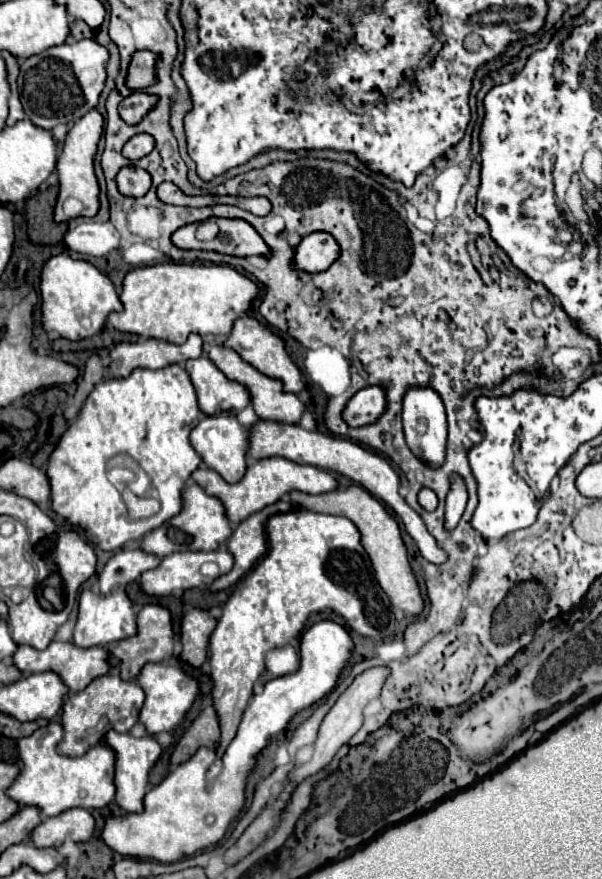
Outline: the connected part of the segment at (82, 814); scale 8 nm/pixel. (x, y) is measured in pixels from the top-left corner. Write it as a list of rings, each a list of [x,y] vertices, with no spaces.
[[[87,809],[65,811],[57,817],[45,819],[37,829],[33,829],[31,841],[35,847],[59,847],[69,835],[75,843],[85,843],[93,837],[95,817]]]

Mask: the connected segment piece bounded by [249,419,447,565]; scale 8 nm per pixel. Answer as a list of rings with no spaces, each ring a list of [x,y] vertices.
[[[257,421],[251,427],[251,437],[249,437],[249,457],[253,459],[267,459],[267,457],[283,457],[295,463],[307,463],[307,465],[315,465],[327,471],[337,471],[349,479],[353,479],[355,483],[359,483],[361,487],[365,487],[373,497],[377,497],[379,501],[387,503],[395,515],[401,519],[401,523],[405,525],[407,533],[413,537],[413,541],[417,543],[421,555],[435,563],[441,565],[447,561],[447,553],[437,545],[437,541],[433,539],[433,535],[427,531],[423,519],[419,517],[419,513],[415,513],[405,499],[399,495],[399,475],[393,471],[393,467],[389,465],[389,461],[365,447],[361,447],[359,443],[353,443],[349,439],[343,437],[333,437],[333,435],[325,435],[319,431],[307,431],[301,425],[285,425],[285,423],[275,423],[275,421]]]

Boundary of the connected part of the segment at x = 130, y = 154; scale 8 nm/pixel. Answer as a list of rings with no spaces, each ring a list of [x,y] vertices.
[[[139,133],[135,137],[131,137],[125,147],[123,147],[123,157],[135,161],[135,159],[141,159],[145,155],[149,155],[155,147],[155,139],[149,135],[149,133]]]

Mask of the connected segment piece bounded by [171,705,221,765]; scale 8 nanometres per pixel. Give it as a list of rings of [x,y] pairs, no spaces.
[[[213,705],[205,707],[201,711],[201,715],[193,721],[193,725],[185,731],[185,735],[181,737],[181,741],[177,743],[173,755],[171,755],[171,763],[179,765],[185,763],[199,747],[213,747],[221,737],[221,729],[219,729],[219,717]]]

